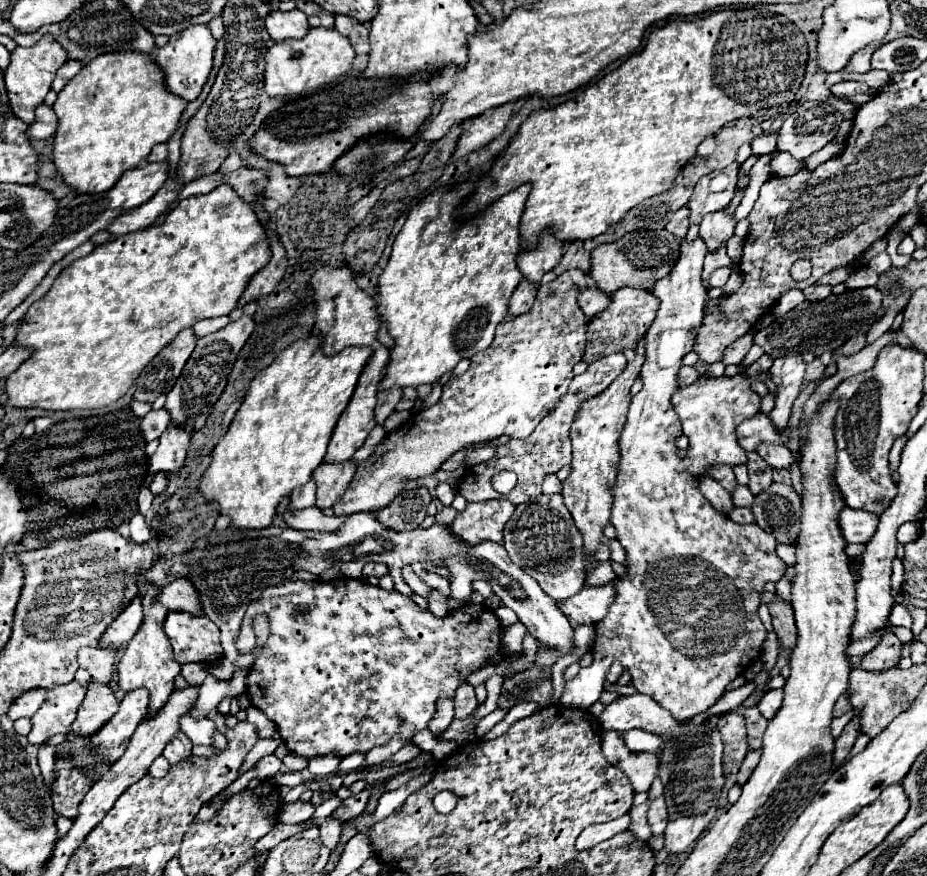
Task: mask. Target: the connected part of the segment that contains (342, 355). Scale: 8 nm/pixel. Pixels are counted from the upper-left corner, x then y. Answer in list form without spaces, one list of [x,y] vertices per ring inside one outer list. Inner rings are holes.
[[[311,334],[305,340],[291,344],[291,348],[285,348],[269,368],[261,370],[251,380],[239,412],[235,414],[227,434],[215,446],[211,466],[199,482],[199,492],[207,500],[219,502],[221,514],[231,516],[231,526],[271,526],[279,500],[311,478],[313,470],[323,462],[333,428],[351,400],[361,368],[365,368],[365,360],[369,360],[369,348],[345,348],[345,352],[339,352],[337,356],[325,356],[321,352],[321,340],[317,340],[317,334]]]

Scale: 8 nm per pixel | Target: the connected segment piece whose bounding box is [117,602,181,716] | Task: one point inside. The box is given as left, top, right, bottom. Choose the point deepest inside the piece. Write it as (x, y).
(148, 661)

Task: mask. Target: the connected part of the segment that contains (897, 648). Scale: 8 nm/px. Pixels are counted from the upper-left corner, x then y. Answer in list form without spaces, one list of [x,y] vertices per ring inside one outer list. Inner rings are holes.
[[[893,632],[885,634],[877,644],[877,648],[873,648],[873,652],[863,656],[861,668],[871,672],[883,672],[885,668],[895,668],[901,660],[901,646],[903,642],[897,636],[893,636]]]

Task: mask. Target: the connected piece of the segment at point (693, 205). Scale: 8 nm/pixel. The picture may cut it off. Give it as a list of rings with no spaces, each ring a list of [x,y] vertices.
[[[733,162],[731,166],[723,170],[715,170],[697,182],[693,196],[687,204],[691,210],[691,218],[689,218],[691,224],[699,224],[705,214],[729,206],[731,198],[735,196],[737,172],[739,172],[739,164]]]

